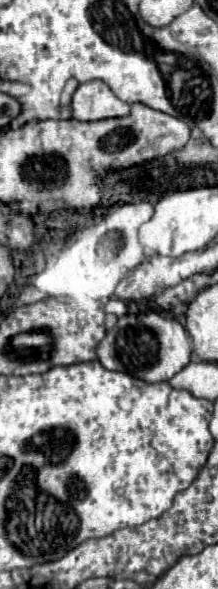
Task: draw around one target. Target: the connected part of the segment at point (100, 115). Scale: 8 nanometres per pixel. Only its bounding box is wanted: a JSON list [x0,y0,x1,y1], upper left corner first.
[72,79,130,121]

